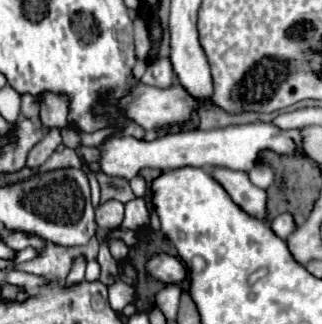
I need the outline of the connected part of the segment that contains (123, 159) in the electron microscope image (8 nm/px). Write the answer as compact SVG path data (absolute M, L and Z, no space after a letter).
M255 122L255 124L241 124L241 126L227 126L219 130L181 130L175 134L165 134L155 140L137 140L137 138L111 138L111 142L101 142L99 146L99 166L109 176L121 176L125 180L135 178L143 168L155 170L171 170L183 166L197 166L197 168L213 168L223 166L231 170L249 172L261 150L273 150L277 154L293 154L301 150L301 136L299 130L283 132L273 124Z

